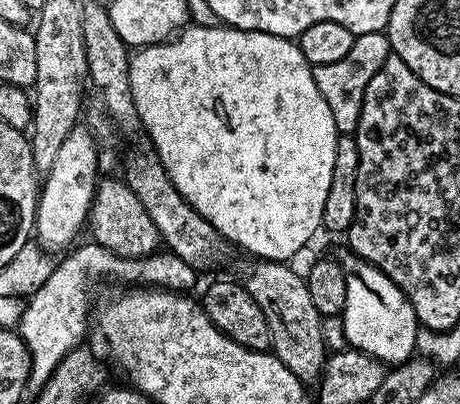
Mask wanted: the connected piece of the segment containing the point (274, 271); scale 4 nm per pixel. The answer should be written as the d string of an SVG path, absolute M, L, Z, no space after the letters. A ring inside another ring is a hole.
M256 260L253 263L245 272L244 278L242 277L242 285L266 316L266 324L272 337L271 353L275 354L278 360L282 360L282 364L286 364L286 368L290 368L290 372L294 372L300 382L319 383L330 347L324 343L325 323L318 308L314 308L314 300L310 300L307 281L301 275L299 278L291 270L291 265L283 262Z

